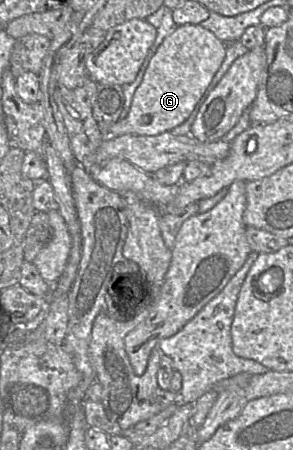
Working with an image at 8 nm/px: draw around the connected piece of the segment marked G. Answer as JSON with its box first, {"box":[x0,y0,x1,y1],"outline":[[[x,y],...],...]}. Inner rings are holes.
{"box":[104,24,227,138],"outline":[[[200,24],[178,26],[151,58],[127,117],[114,123],[104,138],[125,134],[157,136],[184,123],[220,68],[226,50],[227,44]]]}

